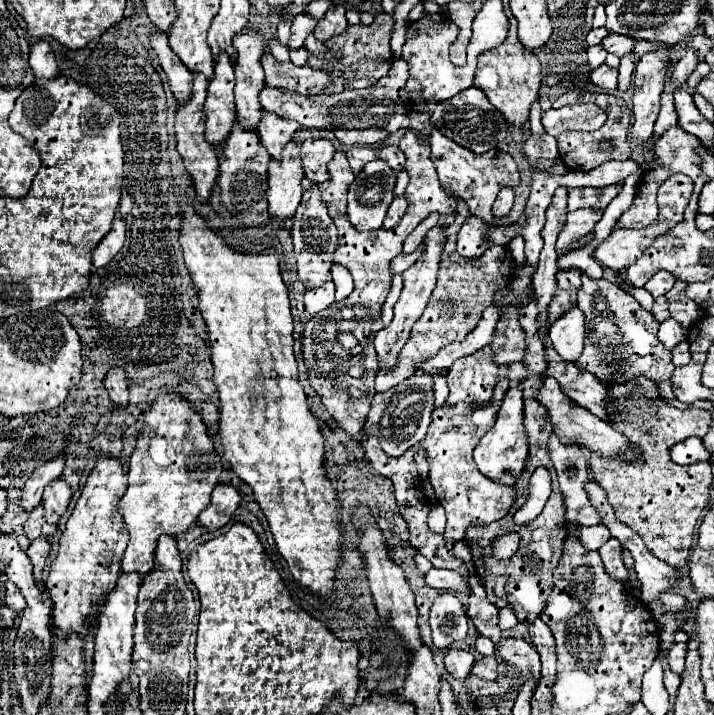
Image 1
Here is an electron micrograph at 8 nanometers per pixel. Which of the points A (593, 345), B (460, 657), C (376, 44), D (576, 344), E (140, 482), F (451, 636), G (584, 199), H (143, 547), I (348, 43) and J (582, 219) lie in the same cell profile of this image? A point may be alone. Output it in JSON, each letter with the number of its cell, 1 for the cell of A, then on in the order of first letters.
{"A":1,"B":2,"C":3,"D":4,"E":5,"F":6,"G":7,"H":5,"I":3,"J":8}

